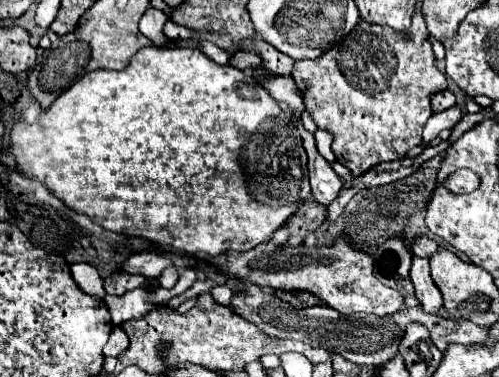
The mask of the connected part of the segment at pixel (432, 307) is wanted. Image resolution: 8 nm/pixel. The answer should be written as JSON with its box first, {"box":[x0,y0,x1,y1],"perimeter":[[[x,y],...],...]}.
{"box":[411,257,441,313],"perimeter":[[[413,257],[411,261],[411,281],[415,285],[415,295],[423,305],[425,313],[439,313],[441,305],[441,291],[437,289],[437,285],[433,283],[431,275],[429,275],[429,259],[419,259]]]}

